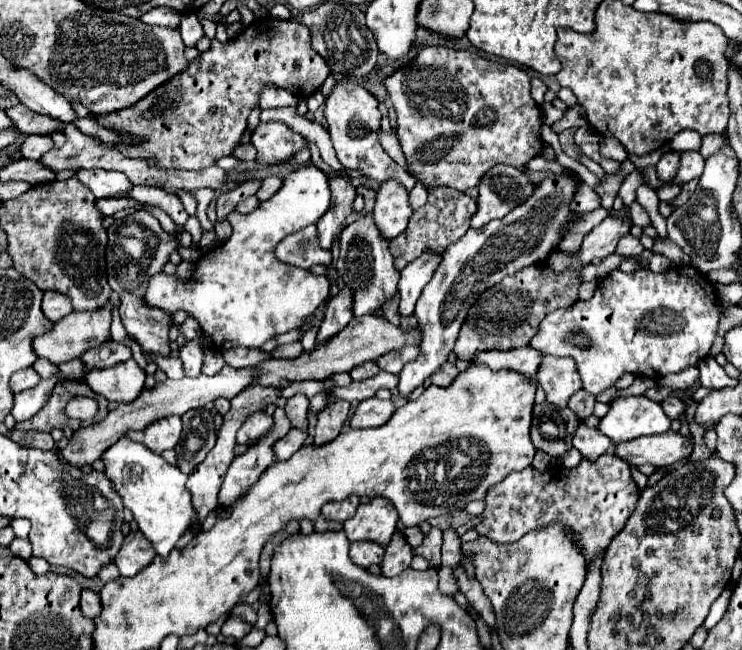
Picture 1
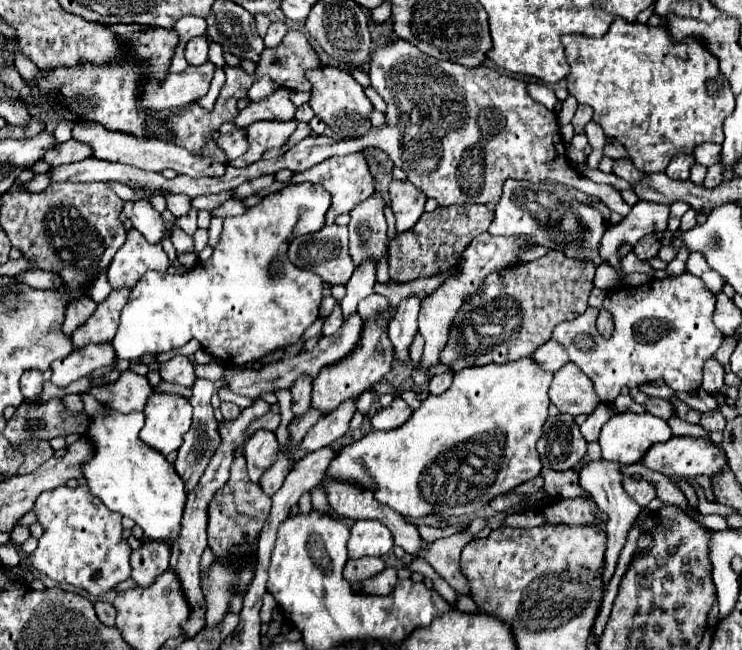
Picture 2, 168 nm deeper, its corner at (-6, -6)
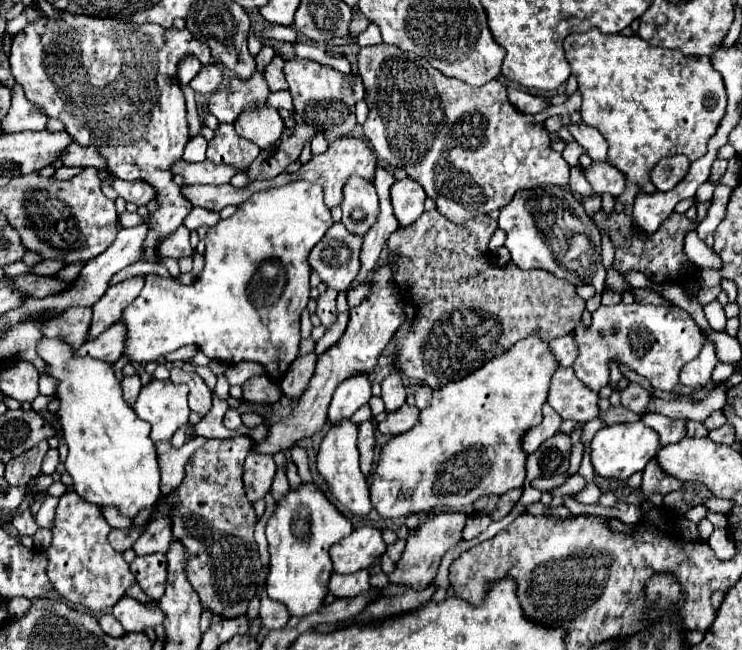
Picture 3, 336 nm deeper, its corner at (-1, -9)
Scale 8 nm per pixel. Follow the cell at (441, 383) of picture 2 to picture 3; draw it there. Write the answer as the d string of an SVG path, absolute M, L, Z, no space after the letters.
M421 385L417 389L417 393L415 393L415 407L425 409L429 405L429 401L431 401L431 395L433 395L433 389L427 387L427 385Z

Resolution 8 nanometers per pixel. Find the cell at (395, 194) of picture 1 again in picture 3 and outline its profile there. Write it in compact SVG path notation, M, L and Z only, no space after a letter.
M407 177L407 179L393 183L391 201L393 201L395 217L401 227L411 225L423 213L425 199L427 199L427 195L423 193L423 187L419 183L415 183L415 179Z

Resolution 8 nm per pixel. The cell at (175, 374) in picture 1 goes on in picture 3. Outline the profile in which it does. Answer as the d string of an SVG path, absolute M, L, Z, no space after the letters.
M137 275L109 287L107 293L93 305L93 323L89 329L89 339L99 337L109 325L113 325L121 317L123 309L141 293L143 285L145 275Z

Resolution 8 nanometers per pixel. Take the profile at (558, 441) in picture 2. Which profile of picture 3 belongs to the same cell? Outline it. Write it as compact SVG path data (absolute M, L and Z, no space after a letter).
M555 433L535 453L527 457L527 481L533 481L535 477L563 475L569 467L569 455L571 455L569 435Z

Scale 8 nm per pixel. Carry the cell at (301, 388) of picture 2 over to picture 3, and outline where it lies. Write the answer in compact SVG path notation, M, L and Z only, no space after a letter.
M313 351L293 361L291 369L287 371L287 377L283 377L281 381L281 389L287 397L299 397L307 389L307 383L315 371L315 363L317 363L317 357Z

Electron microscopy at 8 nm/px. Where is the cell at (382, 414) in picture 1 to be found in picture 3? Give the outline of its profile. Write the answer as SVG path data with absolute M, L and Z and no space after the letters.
M403 405L399 411L389 413L387 419L379 421L377 429L383 435L399 435L399 433L407 433L409 429L413 429L415 423L419 423L419 409Z

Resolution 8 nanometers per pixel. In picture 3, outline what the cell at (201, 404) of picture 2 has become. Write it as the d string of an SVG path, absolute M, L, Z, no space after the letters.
M157 505L151 523L133 545L135 555L167 553L169 543L171 543L171 521L165 517L167 511L169 511L169 505Z

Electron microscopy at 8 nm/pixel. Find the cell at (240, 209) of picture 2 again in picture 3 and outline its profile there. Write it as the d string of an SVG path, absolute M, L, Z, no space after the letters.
M193 209L193 211L187 215L187 221L183 221L183 225L193 231L193 229L199 229L201 225L213 227L217 221L219 221L219 213L205 211L205 209Z

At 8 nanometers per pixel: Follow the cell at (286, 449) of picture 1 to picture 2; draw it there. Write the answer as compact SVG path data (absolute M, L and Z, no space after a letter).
M346 400L340 404L340 408L336 408L332 414L328 414L328 418L324 418L322 422L318 422L302 440L302 448L312 452L318 448L324 448L328 444L332 444L334 440L338 440L340 436L344 436L348 432L348 422L352 420L356 412L356 400Z

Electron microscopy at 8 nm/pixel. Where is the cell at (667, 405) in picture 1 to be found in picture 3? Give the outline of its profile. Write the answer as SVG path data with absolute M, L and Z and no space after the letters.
M629 383L621 391L621 405L635 411L635 413L641 413L647 407L649 399L651 399L651 395L639 383Z

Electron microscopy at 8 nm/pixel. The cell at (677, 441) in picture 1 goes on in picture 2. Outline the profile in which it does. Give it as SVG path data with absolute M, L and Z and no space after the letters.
M674 436L668 442L652 446L640 460L646 468L662 472L666 476L694 478L698 474L712 476L726 466L724 452L708 440Z

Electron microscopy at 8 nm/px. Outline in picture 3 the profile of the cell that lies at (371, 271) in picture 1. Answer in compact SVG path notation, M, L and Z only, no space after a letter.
M349 177L343 187L343 219L341 223L347 231L365 235L379 215L379 197L373 181L363 181L363 177Z

